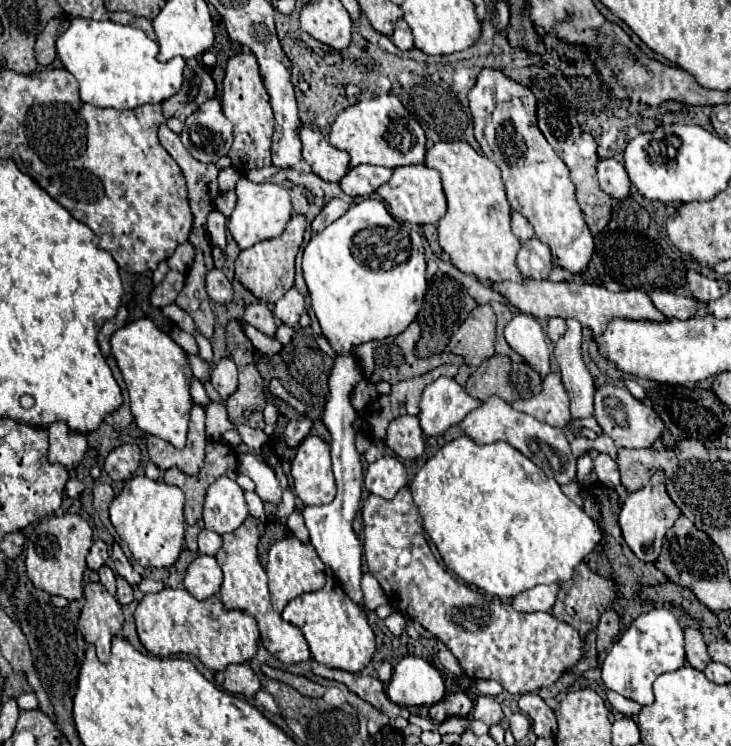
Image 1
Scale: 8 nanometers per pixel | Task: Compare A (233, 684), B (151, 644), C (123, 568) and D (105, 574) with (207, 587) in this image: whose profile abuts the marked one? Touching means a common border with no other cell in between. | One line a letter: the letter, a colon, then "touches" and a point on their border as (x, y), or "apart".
A: apart
B: touches (196, 597)
C: apart
D: apart

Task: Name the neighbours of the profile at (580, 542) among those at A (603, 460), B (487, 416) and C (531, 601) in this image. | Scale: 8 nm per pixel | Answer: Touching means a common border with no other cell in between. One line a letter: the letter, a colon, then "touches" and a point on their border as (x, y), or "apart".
A: apart
B: touches (518, 451)
C: touches (536, 585)

